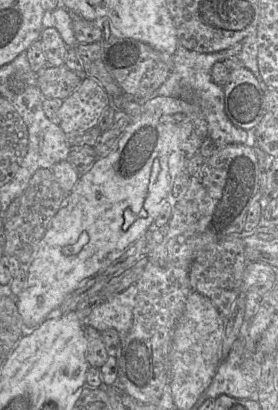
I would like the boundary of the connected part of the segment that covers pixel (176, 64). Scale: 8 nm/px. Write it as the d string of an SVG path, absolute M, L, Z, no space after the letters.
M241 44L214 53L199 53L179 45L173 54L173 69L169 78L154 92L154 95L185 96L186 90L192 90L197 104L201 107L208 123L208 136L222 145L245 143L248 140L248 131L233 124L225 112L224 90L212 78L211 70L218 61L238 55Z

